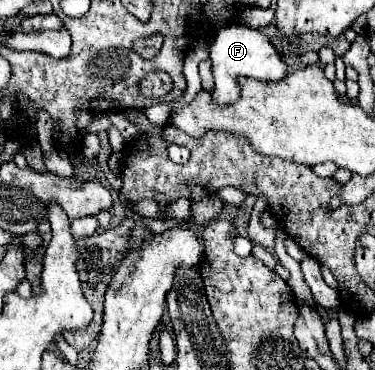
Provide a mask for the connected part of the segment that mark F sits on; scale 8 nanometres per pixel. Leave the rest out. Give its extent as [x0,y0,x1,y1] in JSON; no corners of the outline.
[210,25,288,105]

